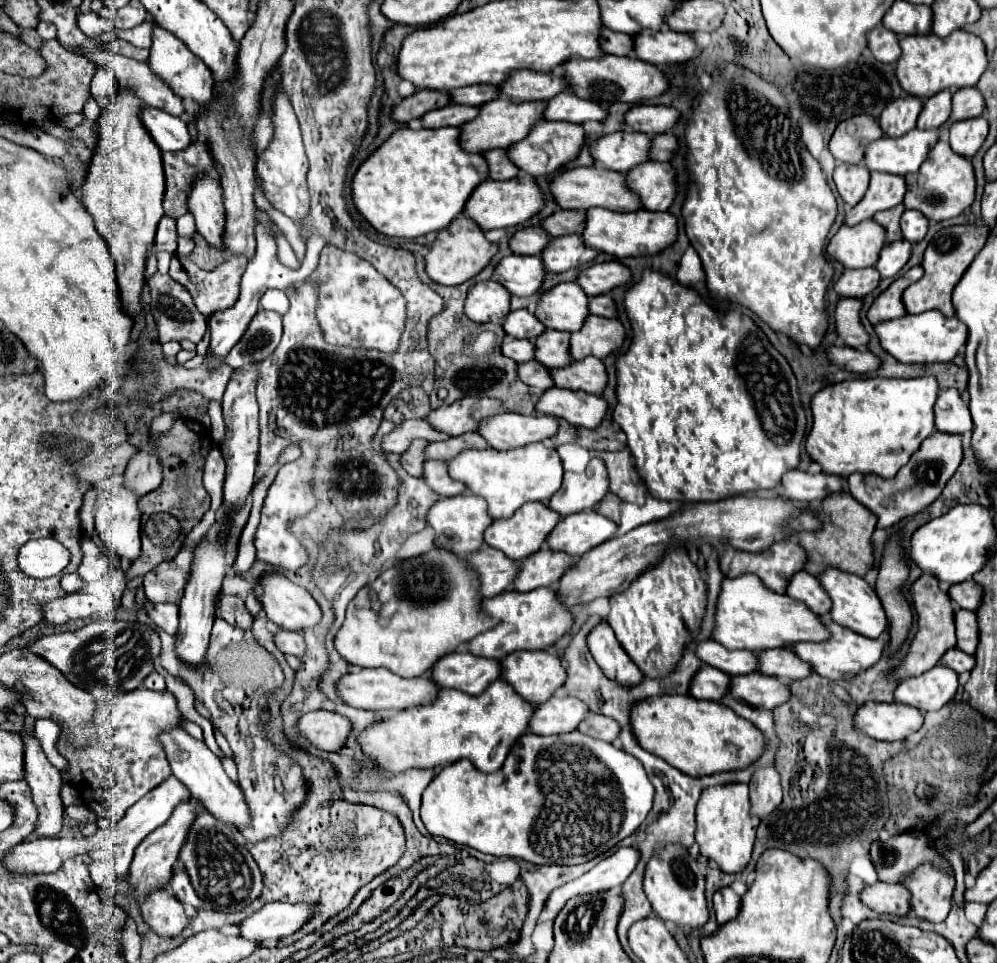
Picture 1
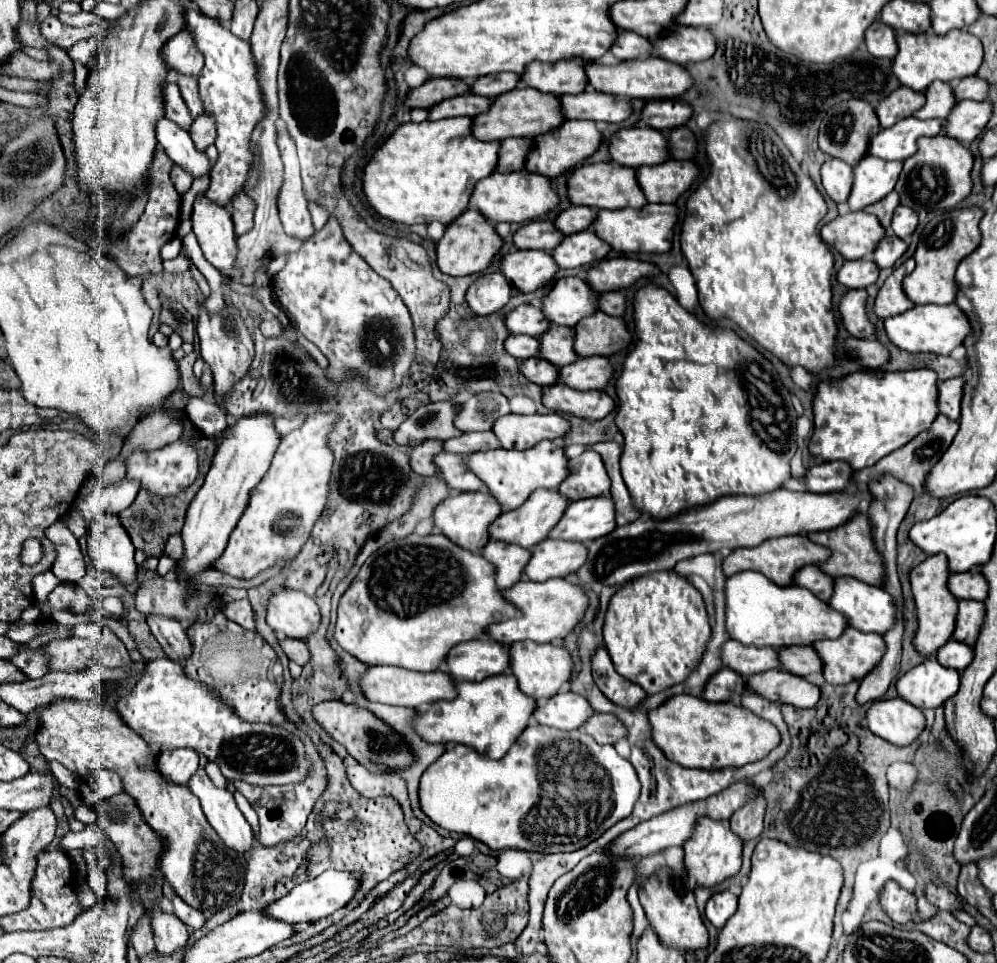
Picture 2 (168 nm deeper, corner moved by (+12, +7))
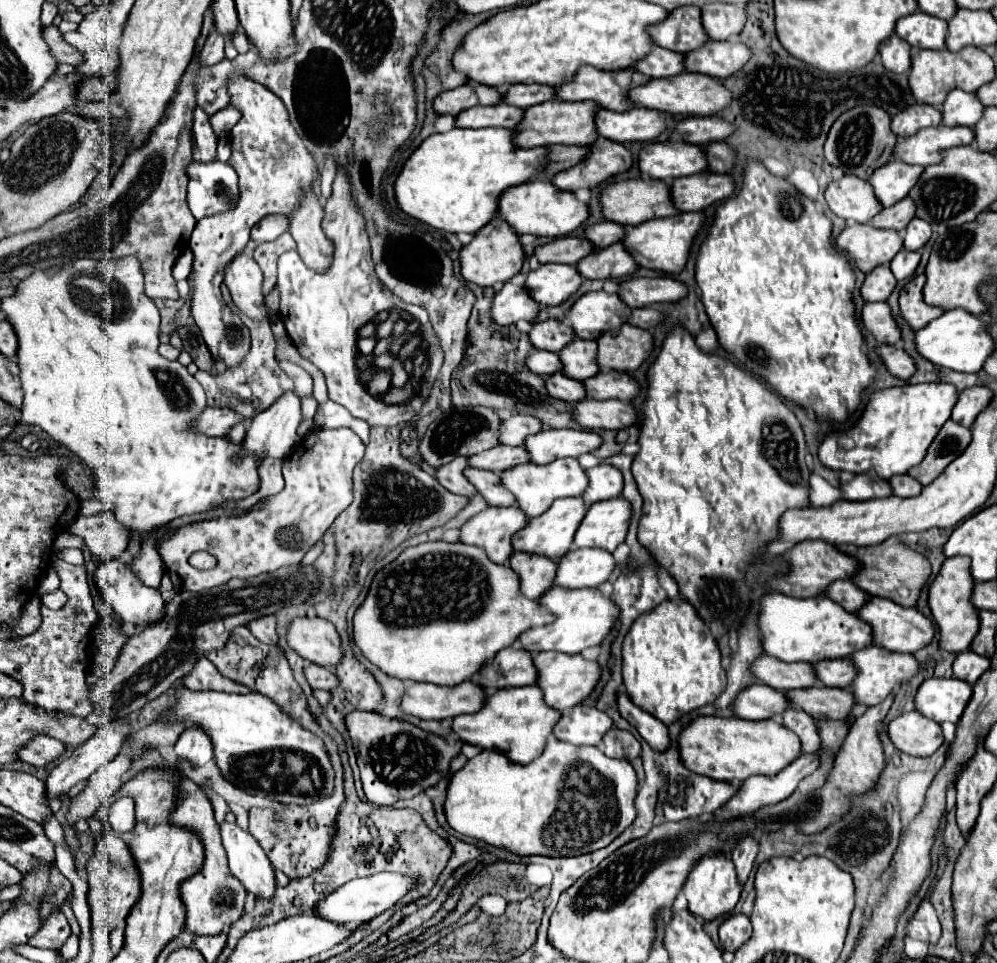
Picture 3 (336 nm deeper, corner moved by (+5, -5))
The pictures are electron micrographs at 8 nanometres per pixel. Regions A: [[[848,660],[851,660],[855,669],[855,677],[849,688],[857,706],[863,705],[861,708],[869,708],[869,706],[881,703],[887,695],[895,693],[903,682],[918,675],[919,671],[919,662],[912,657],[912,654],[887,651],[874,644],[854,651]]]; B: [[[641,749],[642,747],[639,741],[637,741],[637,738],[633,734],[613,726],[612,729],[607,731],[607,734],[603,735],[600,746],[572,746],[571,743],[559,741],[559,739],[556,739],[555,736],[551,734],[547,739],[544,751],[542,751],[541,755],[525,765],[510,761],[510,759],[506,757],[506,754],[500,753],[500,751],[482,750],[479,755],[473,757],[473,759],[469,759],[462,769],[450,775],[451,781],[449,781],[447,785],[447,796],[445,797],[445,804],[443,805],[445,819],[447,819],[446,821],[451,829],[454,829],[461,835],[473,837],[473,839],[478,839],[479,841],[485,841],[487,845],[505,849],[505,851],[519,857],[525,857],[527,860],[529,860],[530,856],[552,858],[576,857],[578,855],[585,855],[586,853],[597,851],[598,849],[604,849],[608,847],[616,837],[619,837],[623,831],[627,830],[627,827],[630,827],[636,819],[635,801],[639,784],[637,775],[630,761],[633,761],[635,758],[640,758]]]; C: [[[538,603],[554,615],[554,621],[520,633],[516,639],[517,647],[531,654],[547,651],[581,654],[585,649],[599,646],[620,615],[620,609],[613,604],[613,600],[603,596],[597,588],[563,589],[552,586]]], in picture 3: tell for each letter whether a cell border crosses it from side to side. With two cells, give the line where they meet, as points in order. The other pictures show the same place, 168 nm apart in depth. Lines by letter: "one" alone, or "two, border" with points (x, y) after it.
A: one
B: two, border (600, 746), (608, 756), (626, 758), (629, 761)
C: one

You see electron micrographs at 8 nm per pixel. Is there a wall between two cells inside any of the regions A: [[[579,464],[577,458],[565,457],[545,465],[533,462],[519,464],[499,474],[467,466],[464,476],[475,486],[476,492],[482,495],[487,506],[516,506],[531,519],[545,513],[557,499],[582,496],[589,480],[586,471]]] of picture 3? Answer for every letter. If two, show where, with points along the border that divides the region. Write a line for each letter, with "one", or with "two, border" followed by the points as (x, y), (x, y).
A: two, border (498, 474), (500, 484), (514, 497), (516, 505)

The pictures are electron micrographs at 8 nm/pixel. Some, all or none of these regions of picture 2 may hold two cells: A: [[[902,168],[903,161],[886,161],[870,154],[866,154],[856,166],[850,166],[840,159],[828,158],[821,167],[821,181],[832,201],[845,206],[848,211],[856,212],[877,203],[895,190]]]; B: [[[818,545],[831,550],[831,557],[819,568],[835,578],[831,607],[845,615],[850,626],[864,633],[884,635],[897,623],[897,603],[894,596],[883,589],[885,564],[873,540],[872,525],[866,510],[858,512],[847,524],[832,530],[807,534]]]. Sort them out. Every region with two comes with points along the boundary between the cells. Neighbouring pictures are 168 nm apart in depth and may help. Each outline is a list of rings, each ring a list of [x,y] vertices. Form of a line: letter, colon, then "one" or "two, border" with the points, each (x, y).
A: two, border (853, 166), (853, 183), (845, 206)
B: two, border (834, 577), (851, 576), (882, 587)

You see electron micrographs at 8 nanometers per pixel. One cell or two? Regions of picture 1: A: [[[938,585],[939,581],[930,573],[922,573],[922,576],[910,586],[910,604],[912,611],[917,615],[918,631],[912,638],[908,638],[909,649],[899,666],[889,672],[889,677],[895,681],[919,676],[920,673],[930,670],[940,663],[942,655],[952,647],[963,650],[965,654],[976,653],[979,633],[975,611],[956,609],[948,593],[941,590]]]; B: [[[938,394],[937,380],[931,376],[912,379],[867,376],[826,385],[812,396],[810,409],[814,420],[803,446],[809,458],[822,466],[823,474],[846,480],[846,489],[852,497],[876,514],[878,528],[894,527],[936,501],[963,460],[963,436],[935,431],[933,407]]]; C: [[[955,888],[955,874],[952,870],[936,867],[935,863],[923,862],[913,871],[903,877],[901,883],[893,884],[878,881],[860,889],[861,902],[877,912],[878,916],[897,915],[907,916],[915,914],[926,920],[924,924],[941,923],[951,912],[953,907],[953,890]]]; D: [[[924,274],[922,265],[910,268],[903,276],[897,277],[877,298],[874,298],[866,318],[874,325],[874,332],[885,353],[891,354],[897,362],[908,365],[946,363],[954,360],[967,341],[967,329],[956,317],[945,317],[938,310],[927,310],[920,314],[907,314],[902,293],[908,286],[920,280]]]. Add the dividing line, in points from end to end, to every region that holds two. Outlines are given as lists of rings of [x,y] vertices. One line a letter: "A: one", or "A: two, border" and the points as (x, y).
A: two, border (956, 609), (952, 615), (956, 646)
B: two, border (934, 432), (919, 444), (892, 477), (886, 478), (871, 472), (854, 472), (845, 479)
C: two, border (901, 883), (909, 894), (908, 905), (911, 912)
D: two, border (906, 314), (892, 319), (884, 319), (874, 325)

